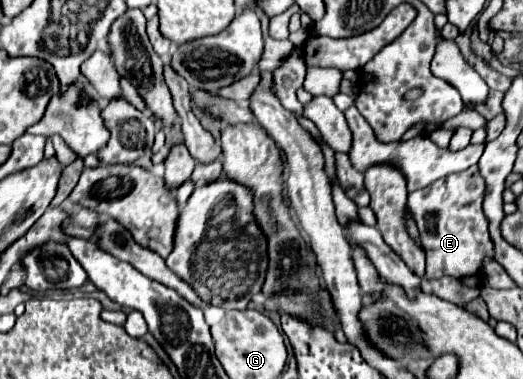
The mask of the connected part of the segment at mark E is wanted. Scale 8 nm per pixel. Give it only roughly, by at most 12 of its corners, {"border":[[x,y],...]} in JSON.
{"border":[[477,166],[409,194],[427,278],[481,274]]}

